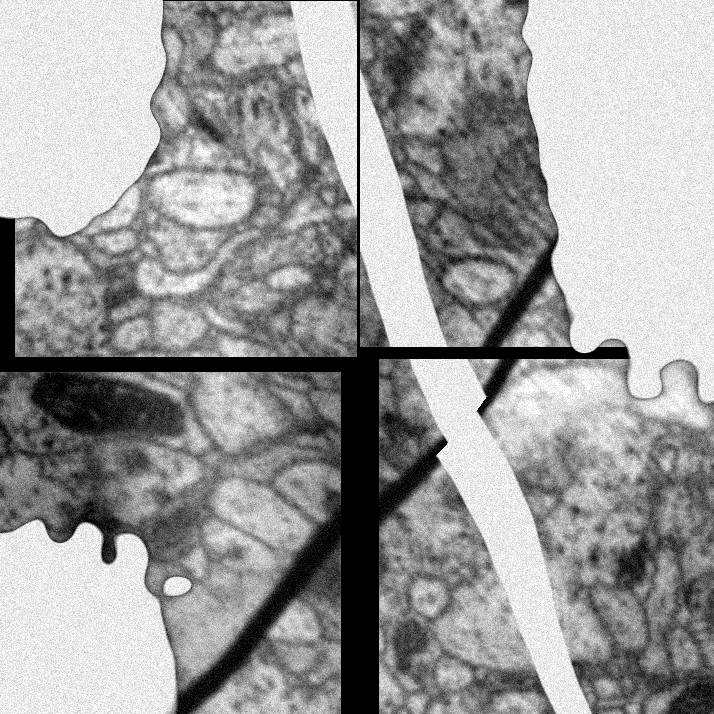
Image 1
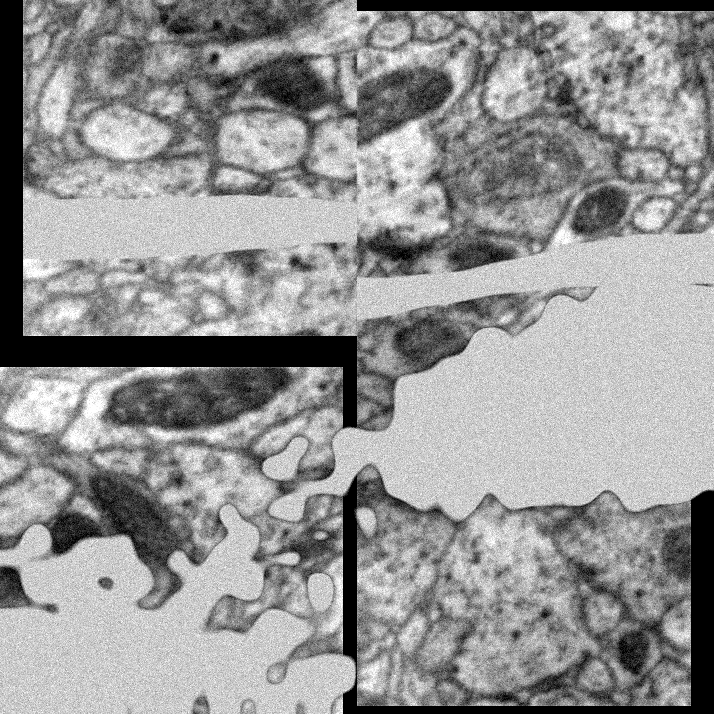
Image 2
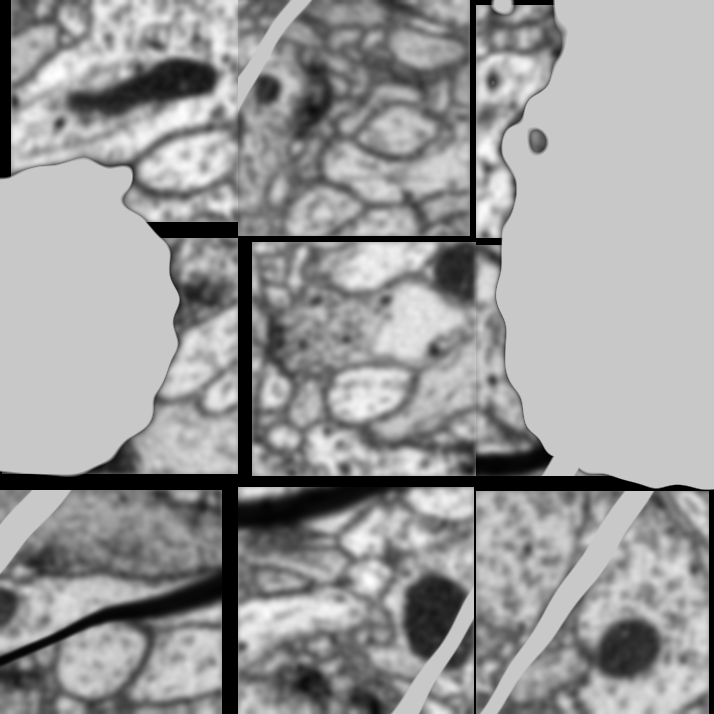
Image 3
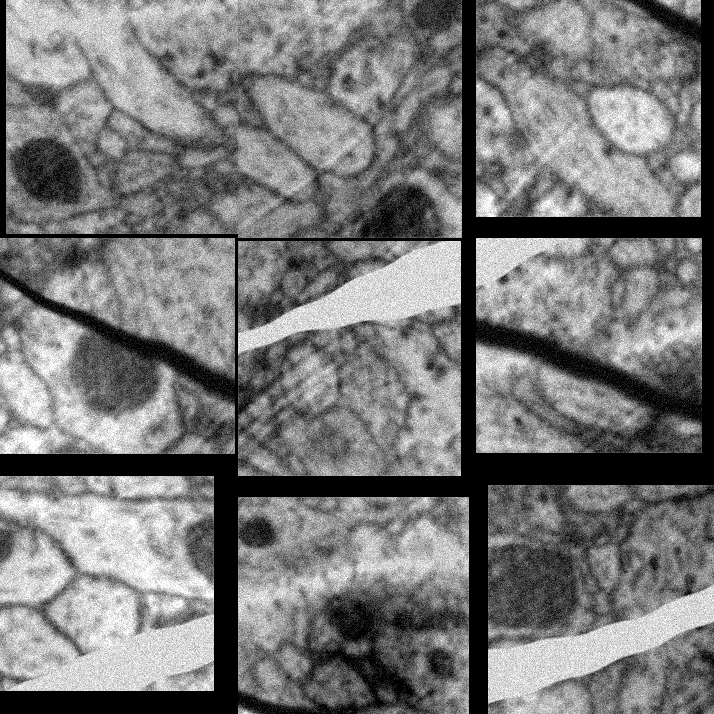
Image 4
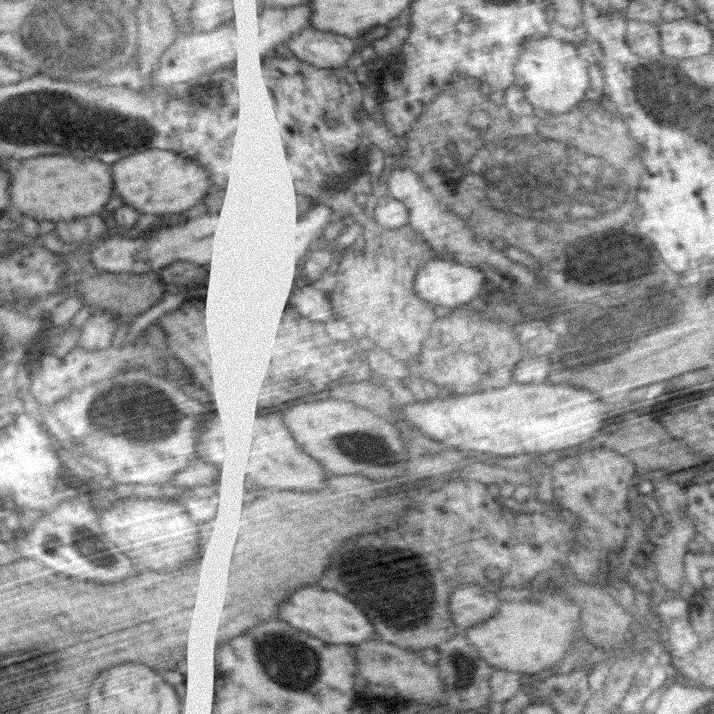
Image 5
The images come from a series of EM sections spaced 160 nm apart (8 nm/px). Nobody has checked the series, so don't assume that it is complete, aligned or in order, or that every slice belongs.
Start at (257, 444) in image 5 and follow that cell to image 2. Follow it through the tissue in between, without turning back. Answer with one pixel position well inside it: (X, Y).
(32, 500)

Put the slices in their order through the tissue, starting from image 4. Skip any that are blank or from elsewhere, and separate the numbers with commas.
4, 3, 2, 1, 5

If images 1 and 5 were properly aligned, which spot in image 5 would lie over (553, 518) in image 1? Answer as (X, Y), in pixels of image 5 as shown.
(548, 545)

